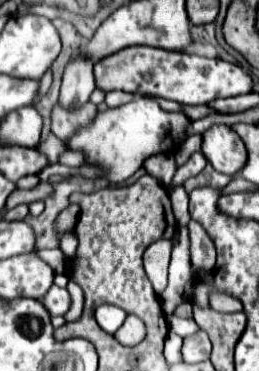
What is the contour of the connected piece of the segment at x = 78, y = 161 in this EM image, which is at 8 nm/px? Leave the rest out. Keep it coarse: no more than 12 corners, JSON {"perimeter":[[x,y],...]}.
{"perimeter":[[69,149],[61,155],[59,163],[69,167],[83,167],[85,153]]}

